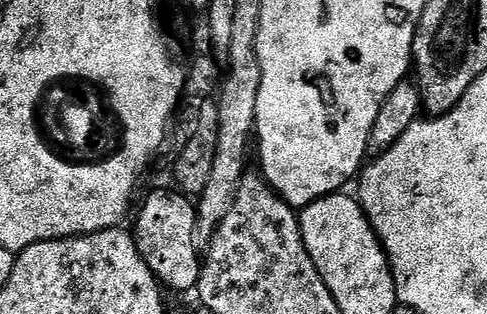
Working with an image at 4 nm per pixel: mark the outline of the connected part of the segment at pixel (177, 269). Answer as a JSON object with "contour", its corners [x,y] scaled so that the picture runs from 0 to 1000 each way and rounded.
{"contour":[[[363,596],[318,605],[281,678],[277,752],[290,806],[312,822],[306,847],[333,911],[411,911],[417,806],[405,796],[405,656],[394,624]]]}

